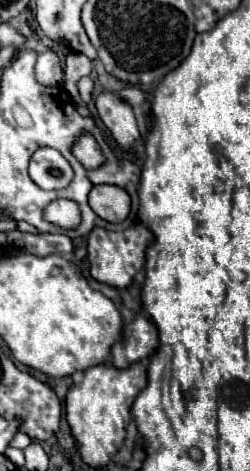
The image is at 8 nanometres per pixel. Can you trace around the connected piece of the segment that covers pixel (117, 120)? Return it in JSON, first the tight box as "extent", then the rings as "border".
{"extent":[96,93,140,151],"border":[[[102,93],[96,99],[96,109],[102,123],[112,133],[120,149],[130,151],[132,145],[140,139],[132,107],[126,101],[122,101],[116,93]]]}

